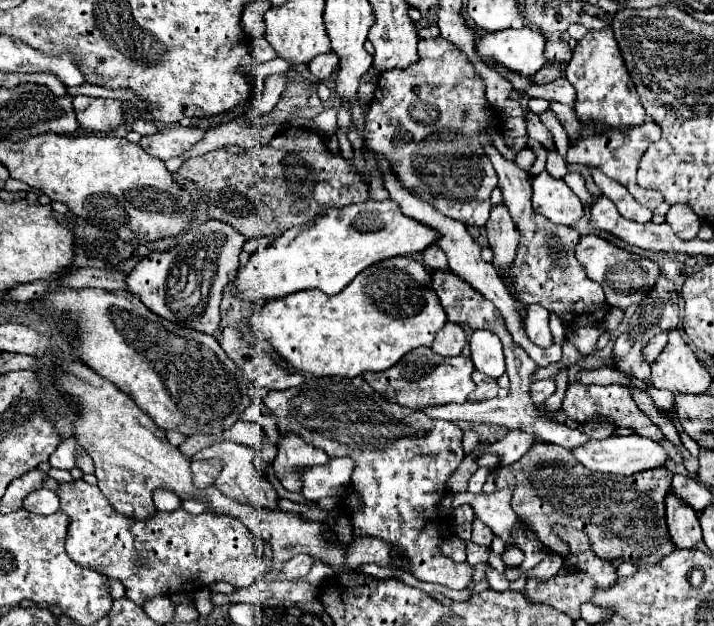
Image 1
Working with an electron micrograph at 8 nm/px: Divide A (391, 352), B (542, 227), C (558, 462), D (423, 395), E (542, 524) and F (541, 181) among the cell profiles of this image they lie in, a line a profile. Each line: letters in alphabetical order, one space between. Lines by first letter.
A
B
C E
D
F

